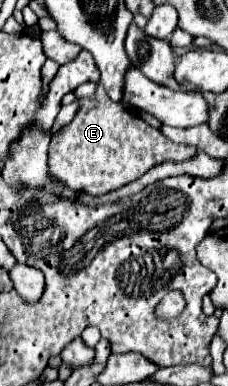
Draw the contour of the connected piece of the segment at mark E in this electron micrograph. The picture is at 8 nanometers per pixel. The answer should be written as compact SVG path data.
M100 84L92 98L82 98L78 102L74 120L52 138L50 174L72 190L100 196L136 180L148 168L164 160L182 162L194 154L194 146L174 144L160 130L148 126L140 116L130 114L122 102L112 102Z

